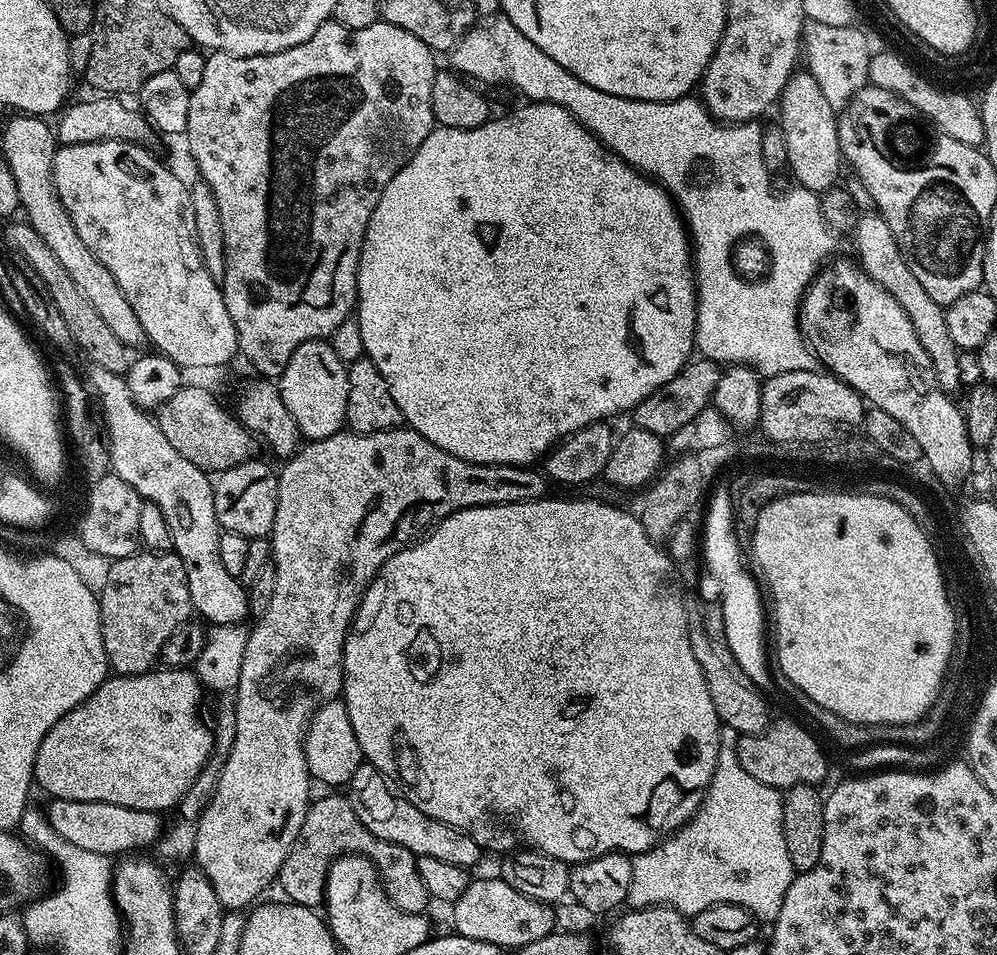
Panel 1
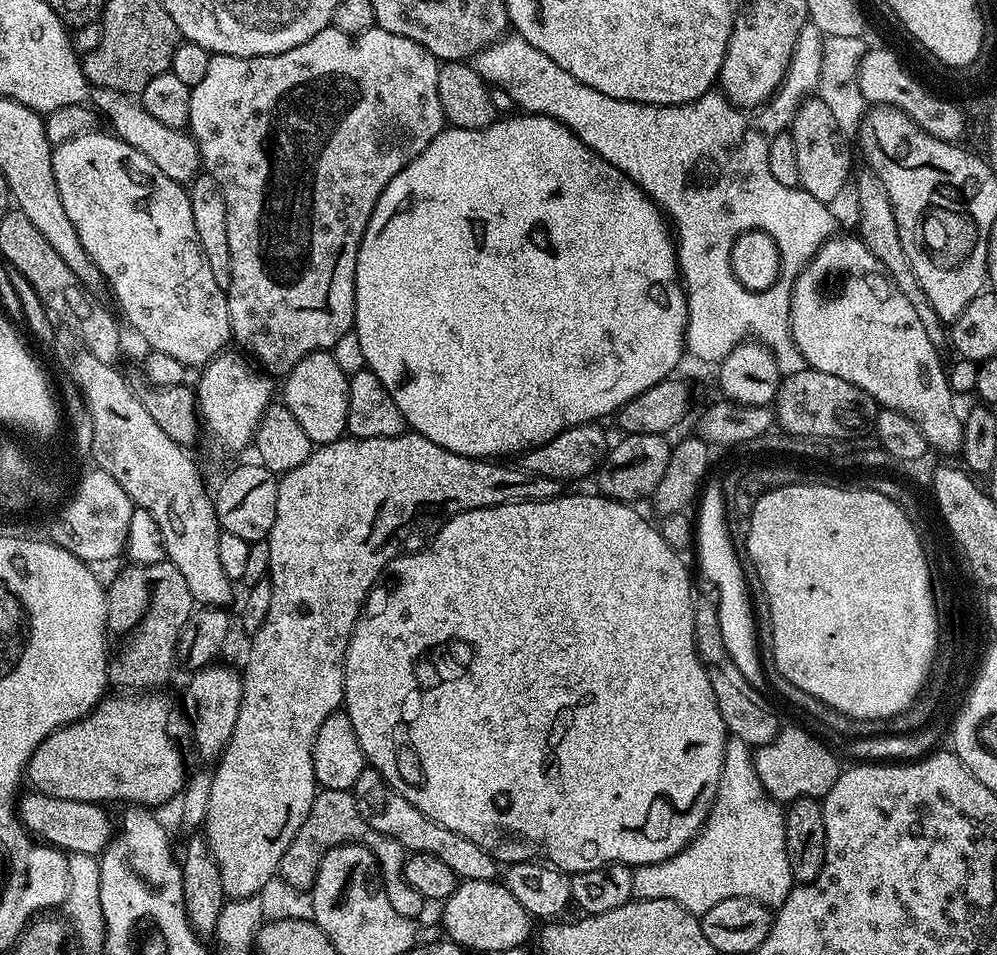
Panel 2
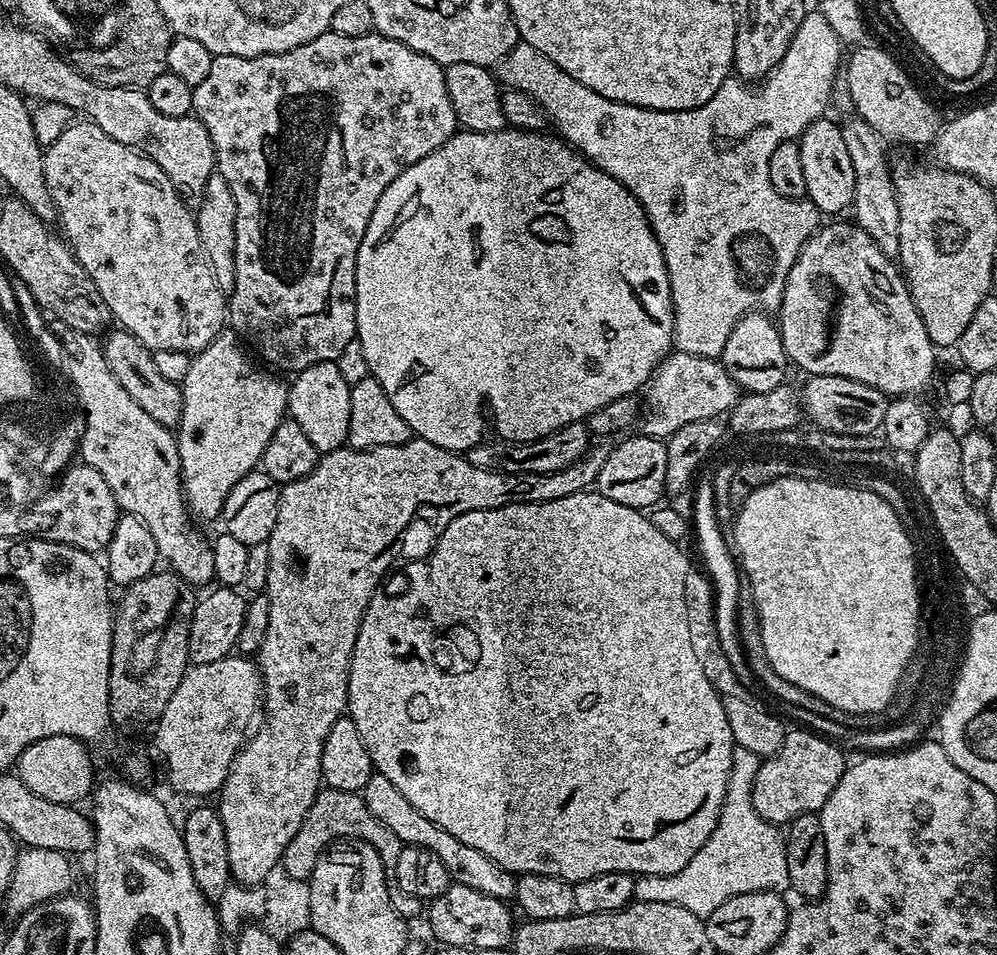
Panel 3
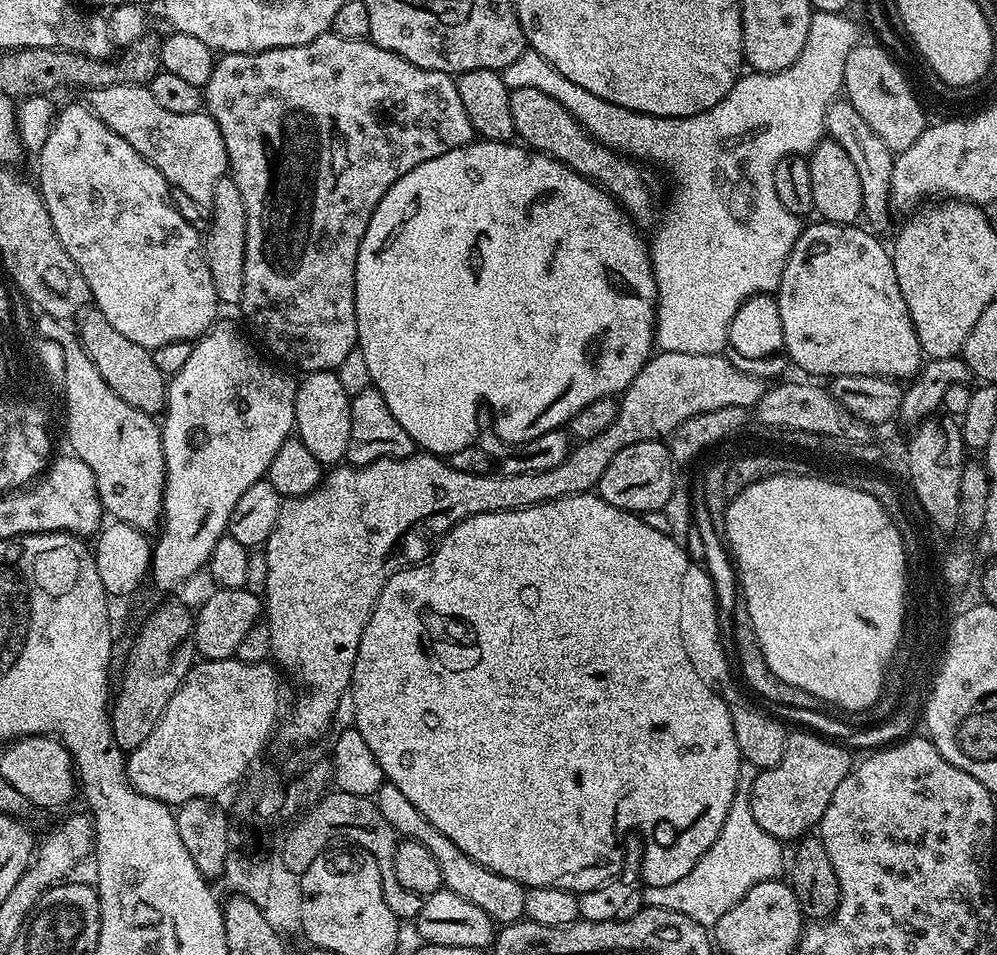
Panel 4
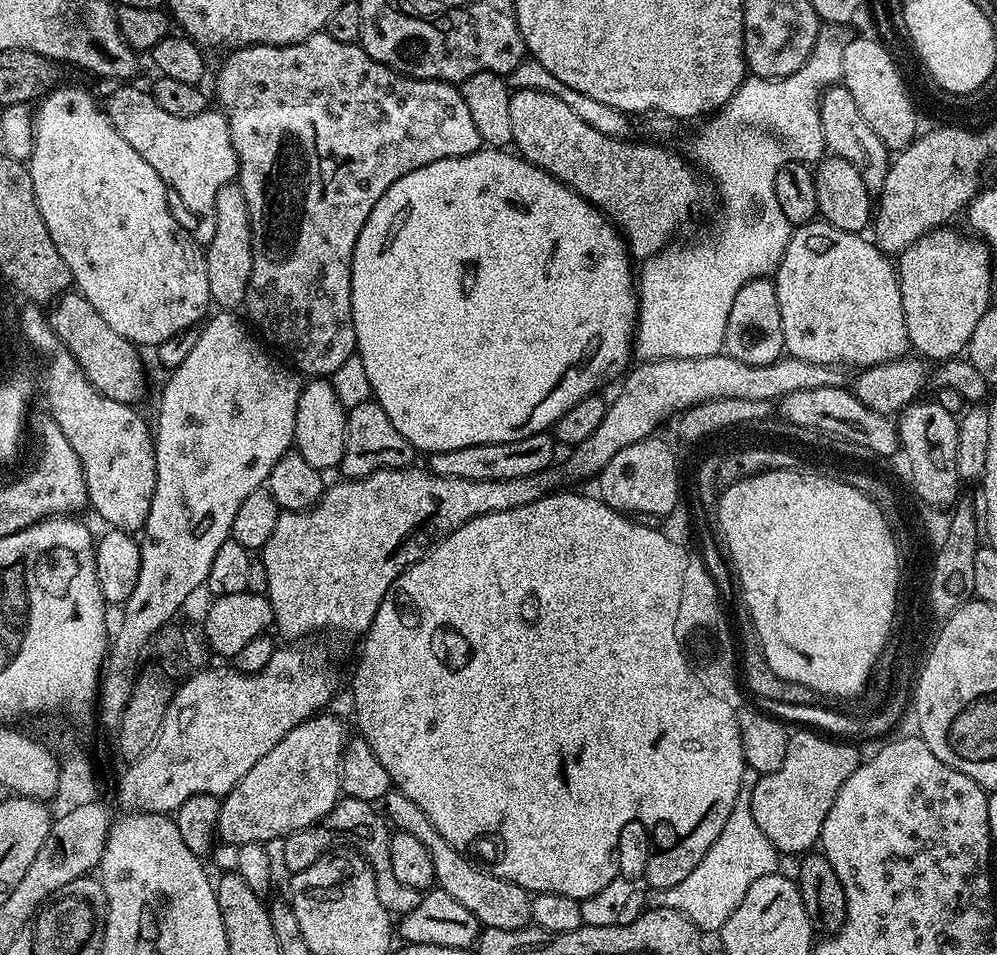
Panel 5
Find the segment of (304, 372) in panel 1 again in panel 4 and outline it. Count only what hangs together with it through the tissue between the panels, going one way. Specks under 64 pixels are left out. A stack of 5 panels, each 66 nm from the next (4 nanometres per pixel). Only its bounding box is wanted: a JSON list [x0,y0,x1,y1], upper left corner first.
[294,371,352,466]

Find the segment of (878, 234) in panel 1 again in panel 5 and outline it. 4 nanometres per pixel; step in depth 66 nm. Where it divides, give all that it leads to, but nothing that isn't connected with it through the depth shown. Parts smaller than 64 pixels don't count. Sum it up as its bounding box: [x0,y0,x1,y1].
[820,83,890,194]

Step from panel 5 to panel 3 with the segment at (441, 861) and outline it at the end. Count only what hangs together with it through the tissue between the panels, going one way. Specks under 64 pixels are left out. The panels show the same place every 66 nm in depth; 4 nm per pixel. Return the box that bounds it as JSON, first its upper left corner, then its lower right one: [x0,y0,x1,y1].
[362,771,516,902]

